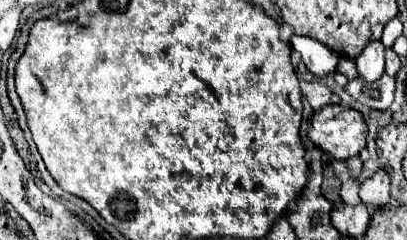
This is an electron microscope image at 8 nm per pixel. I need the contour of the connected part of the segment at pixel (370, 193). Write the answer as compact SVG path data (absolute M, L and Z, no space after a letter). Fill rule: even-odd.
M379 171L371 179L361 183L359 195L361 195L361 201L367 207L371 207L373 211L379 211L379 209L387 207L389 201L391 201L389 199L389 177L387 177L387 173Z

